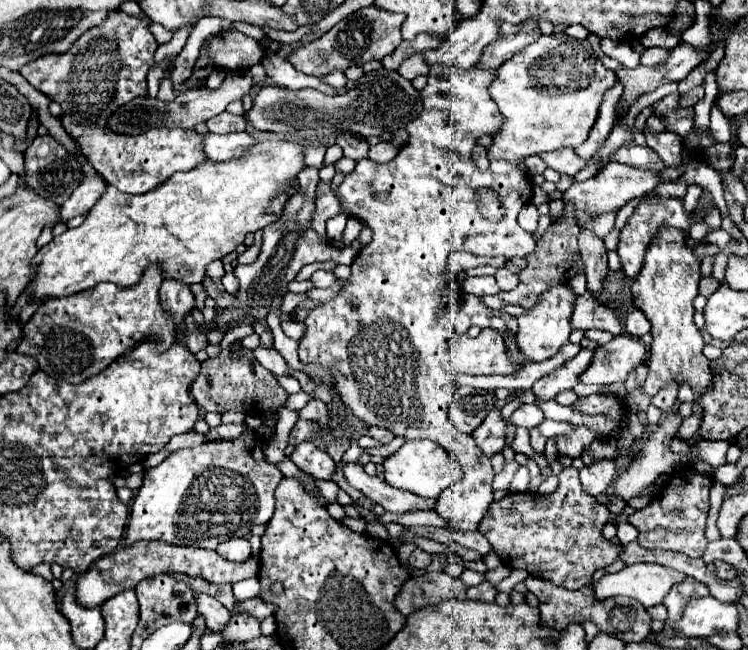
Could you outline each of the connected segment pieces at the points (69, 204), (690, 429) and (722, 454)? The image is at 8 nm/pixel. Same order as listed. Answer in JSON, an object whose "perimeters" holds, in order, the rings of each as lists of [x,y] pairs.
{"perimeters":[[[[86,177],[84,183],[76,187],[76,191],[70,195],[70,199],[60,207],[60,223],[68,223],[76,215],[86,215],[88,209],[94,207],[94,203],[100,199],[100,195],[106,189],[106,181],[98,177]]],[[[696,411],[694,417],[688,417],[688,419],[682,421],[682,425],[678,427],[676,437],[678,437],[678,439],[684,439],[684,441],[692,439],[692,437],[696,435],[696,431],[698,431],[698,425],[700,425],[698,419],[702,419],[702,411]]],[[[700,441],[696,445],[700,449],[700,461],[710,463],[712,467],[726,463],[726,451],[730,447],[730,441]]]]}

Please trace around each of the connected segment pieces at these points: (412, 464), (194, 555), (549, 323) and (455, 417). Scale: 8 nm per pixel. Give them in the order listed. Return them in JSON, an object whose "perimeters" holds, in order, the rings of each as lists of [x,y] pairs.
{"perimeters":[[[[428,439],[418,441],[406,441],[392,457],[386,457],[384,463],[384,481],[392,487],[410,491],[420,497],[440,497],[440,493],[452,485],[456,479],[460,479],[460,467],[456,467],[456,461],[438,445]]],[[[160,541],[134,543],[132,547],[122,547],[104,559],[92,563],[92,567],[76,579],[76,601],[82,607],[98,607],[104,599],[114,597],[126,589],[134,589],[142,579],[154,577],[158,573],[186,573],[190,577],[202,577],[212,583],[236,583],[258,575],[258,557],[250,557],[244,563],[232,563],[222,559],[216,551],[194,549],[194,547],[170,547]]],[[[560,283],[558,287],[552,287],[540,295],[538,303],[518,317],[516,343],[528,361],[544,361],[546,357],[552,357],[568,341],[572,333],[572,327],[568,327],[568,315],[572,315],[572,299],[576,299],[576,295],[570,291],[570,287]]],[[[460,387],[454,393],[450,407],[448,407],[450,423],[462,433],[472,433],[492,411],[494,401],[496,401],[494,391]]]]}

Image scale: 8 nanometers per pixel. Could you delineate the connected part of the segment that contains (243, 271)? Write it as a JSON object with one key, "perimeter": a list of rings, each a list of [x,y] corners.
{"perimeter":[[[304,167],[304,173],[300,173],[300,177],[298,177],[298,185],[302,185],[300,195],[294,195],[288,201],[284,215],[278,221],[264,227],[264,245],[262,245],[258,259],[250,265],[238,265],[234,269],[234,275],[240,283],[236,295],[234,295],[236,307],[216,309],[214,321],[202,323],[204,329],[208,329],[208,331],[216,329],[216,331],[226,333],[232,325],[238,325],[238,323],[252,325],[254,321],[266,319],[268,313],[280,309],[282,297],[288,293],[288,283],[294,281],[296,275],[300,273],[300,269],[308,263],[332,259],[336,263],[350,265],[354,261],[354,257],[356,257],[354,249],[350,249],[350,247],[338,249],[338,247],[332,247],[330,243],[320,243],[320,237],[310,227],[310,219],[312,219],[312,213],[314,213],[314,201],[312,201],[312,195],[310,195],[314,191],[310,189],[310,185],[318,185],[318,169],[316,167]]]}

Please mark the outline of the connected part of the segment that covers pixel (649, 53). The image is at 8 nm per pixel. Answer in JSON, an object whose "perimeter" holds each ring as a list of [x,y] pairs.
{"perimeter":[[[650,47],[642,53],[640,57],[640,63],[642,65],[648,65],[648,67],[654,67],[656,63],[664,63],[664,59],[668,57],[668,49],[662,49],[662,47]]]}

